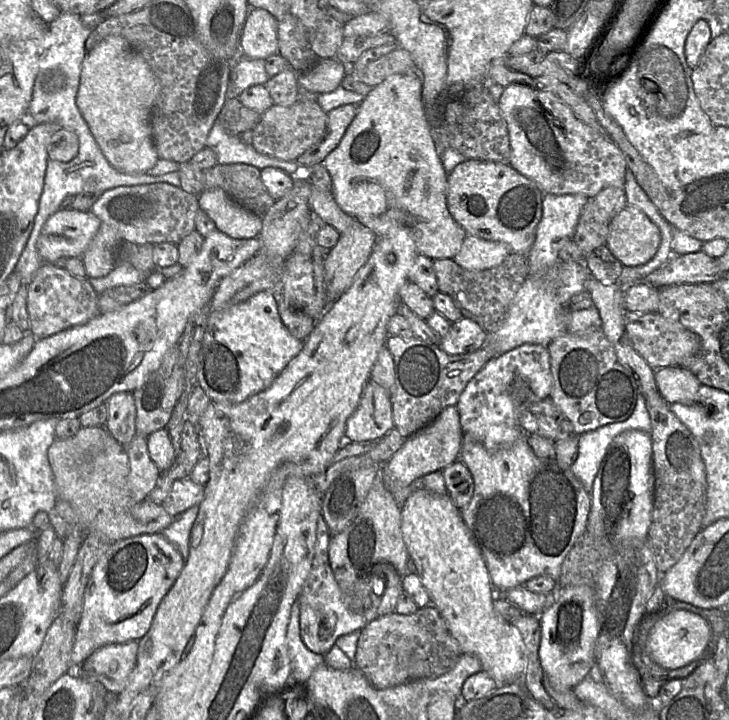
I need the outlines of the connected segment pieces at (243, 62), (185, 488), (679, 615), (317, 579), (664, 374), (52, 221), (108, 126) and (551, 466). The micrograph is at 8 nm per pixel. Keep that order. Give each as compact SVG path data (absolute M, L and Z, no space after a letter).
M243 56L234 68L230 69L226 92L230 98L238 98L245 89L255 85L265 85L270 78L265 70L265 60Z
M189 476L176 481L161 503L171 515L179 516L187 509L198 506L204 497L205 485L195 483Z
M674 610L657 621L646 641L646 651L654 663L677 669L699 659L710 640L710 625L703 617L686 610Z
M322 516L316 528L315 554L311 569L298 596L300 636L305 646L316 654L324 655L335 644L338 637L353 631L361 631L368 618L351 611L331 569L328 557L330 534Z
M680 366L657 369L654 377L658 391L668 405L693 401L701 386L691 371Z
M61 208L44 224L37 251L44 263L55 264L69 257L81 257L102 222L92 212Z
M107 36L86 53L80 73L77 107L104 156L118 171L142 175L158 162L150 120L159 95L158 78L123 37Z
M527 436L520 437L508 448L496 451L486 449L473 439L465 439L458 460L466 465L474 482L472 498L460 509L460 515L484 558L496 595L524 585L537 576L550 576L557 581L565 556L586 531L591 509L590 492L570 468L560 467L554 459L537 457Z

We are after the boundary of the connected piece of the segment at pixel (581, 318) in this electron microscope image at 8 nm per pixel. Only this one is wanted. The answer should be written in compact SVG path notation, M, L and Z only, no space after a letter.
M545 194L543 201L542 201L542 217L540 219L540 222L538 223L538 226L536 228L536 234L535 234L535 239L533 242L532 247L530 248L529 252L528 252L528 260L529 260L529 265L530 265L530 275L529 277L525 280L525 282L523 283L523 285L521 286L521 288L517 291L516 295L514 296L507 315L503 321L503 323L493 332L489 333L488 339L490 341L490 345L492 345L492 351L494 352L494 356L496 356L496 353L504 353L504 352L509 352L512 349L515 349L516 347L522 345L522 344L539 344L539 345L543 345L543 346L547 346L558 336L570 332L570 333L575 333L575 334L581 334L581 333L585 333L585 332L589 332L595 329L601 329L602 327L602 321L600 318L600 314L598 309L593 305L592 307L588 308L588 309L584 309L584 310L579 310L579 311L569 311L569 310L565 310L563 308L563 304L569 300L569 298L571 298L573 295L576 295L580 292L585 291L585 281L586 279L591 276L589 273L589 270L586 268L585 264L577 264L577 263L569 263L569 262L565 262L565 261L561 261L559 260L559 257L557 255L557 253L554 250L554 243L561 239L561 238L569 238L572 239L572 236L575 232L575 228L576 225L578 223L579 220L579 216L581 213L581 210L584 206L584 204L587 201L587 197L584 195L580 195L580 194L562 194L562 195L557 195L557 194Z

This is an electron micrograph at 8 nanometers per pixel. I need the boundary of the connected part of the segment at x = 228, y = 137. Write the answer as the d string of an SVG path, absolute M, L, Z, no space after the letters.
M215 121L206 147L215 151L218 164L247 164L258 168L278 168L289 175L295 173L299 164L296 161L284 161L258 153L252 144L246 144L240 136L229 134L223 126Z

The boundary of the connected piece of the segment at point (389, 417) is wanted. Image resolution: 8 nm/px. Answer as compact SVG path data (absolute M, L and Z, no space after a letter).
M370 378L359 404L347 419L344 439L348 442L373 442L394 428L390 393Z

